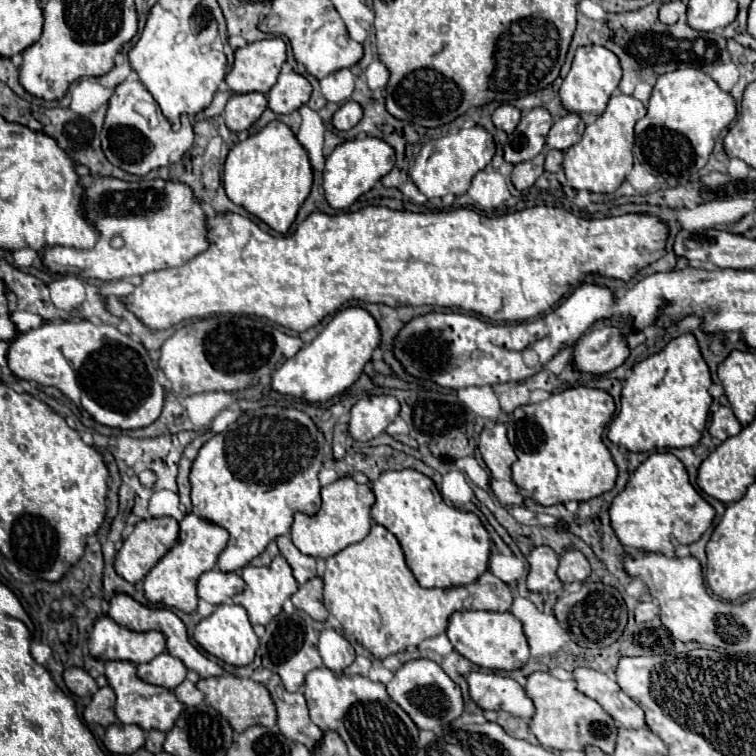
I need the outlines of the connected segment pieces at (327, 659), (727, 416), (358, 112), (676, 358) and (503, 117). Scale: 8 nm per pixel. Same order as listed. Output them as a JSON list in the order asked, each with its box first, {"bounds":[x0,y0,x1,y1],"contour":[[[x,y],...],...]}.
[{"bounds":[319,629,355,671],"contour":[[[323,629],[319,635],[319,653],[323,659],[323,665],[331,671],[337,671],[337,667],[345,669],[353,663],[355,651],[351,643],[339,635],[335,629]]]},{"bounds":[709,407,741,441],"contour":[[[719,407],[715,413],[713,413],[713,419],[711,419],[711,425],[709,425],[709,433],[711,437],[719,439],[719,441],[725,441],[733,435],[737,435],[741,431],[741,423],[737,421],[737,417],[733,415],[733,411],[729,407]]]},{"bounds":[333,101,363,131],"contour":[[[347,101],[333,115],[333,127],[337,131],[349,131],[361,121],[361,117],[363,117],[363,107],[359,103],[355,103],[355,101]]]},{"bounds":[607,333,711,451],"contour":[[[693,333],[671,339],[657,353],[635,363],[621,391],[621,411],[609,425],[607,437],[627,451],[693,447],[699,443],[711,405],[711,371]]]},{"bounds":[493,105,521,133],"contour":[[[499,105],[493,113],[493,123],[497,129],[503,129],[505,133],[515,131],[517,123],[521,119],[521,111],[515,105]]]}]

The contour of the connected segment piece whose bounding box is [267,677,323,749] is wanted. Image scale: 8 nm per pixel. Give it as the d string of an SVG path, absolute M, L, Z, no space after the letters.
M273 677L267 683L267 689L277 707L277 727L281 735L287 737L289 741L299 741L305 747L313 749L321 739L323 731L311 721L303 693L285 691L279 677Z

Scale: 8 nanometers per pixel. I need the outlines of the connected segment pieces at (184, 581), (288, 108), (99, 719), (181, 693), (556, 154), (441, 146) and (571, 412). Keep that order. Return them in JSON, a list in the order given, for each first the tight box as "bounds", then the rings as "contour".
[{"bounds":[143,513,229,613],"contour":[[[187,513],[179,523],[179,539],[177,545],[171,547],[163,559],[147,573],[143,579],[145,595],[151,603],[161,603],[171,609],[179,609],[185,613],[193,613],[197,609],[197,577],[217,565],[219,551],[227,545],[229,533],[217,523],[211,523],[203,517]]]},{"bounds":[269,71,311,113],"contour":[[[283,71],[269,91],[269,109],[273,113],[293,113],[305,105],[309,97],[311,83],[295,71]]]},{"bounds":[83,685,115,727],"contour":[[[107,685],[107,687],[101,687],[95,695],[93,695],[93,699],[91,699],[91,703],[85,707],[85,711],[83,711],[83,717],[85,717],[85,721],[89,721],[89,723],[97,723],[97,725],[103,725],[103,727],[107,727],[107,725],[111,725],[111,723],[115,723],[115,693],[113,693],[113,689]]]},{"bounds":[173,679,203,705],"contour":[[[185,679],[181,685],[177,685],[177,689],[173,691],[175,697],[183,703],[183,705],[199,705],[203,701],[203,693],[195,687],[195,683],[191,683],[189,679]]]},{"bounds":[545,149,563,171],"contour":[[[549,149],[547,159],[545,159],[545,171],[559,171],[561,163],[563,163],[563,151]]]},{"bounds":[409,127,495,199],"contour":[[[485,127],[461,129],[457,133],[443,135],[439,139],[429,139],[423,145],[419,157],[415,159],[409,177],[427,199],[445,197],[447,193],[463,195],[473,175],[481,171],[485,165],[489,165],[493,155],[495,155],[495,139]]]},{"bounds":[507,385,617,505],"contour":[[[583,385],[551,393],[539,403],[517,407],[507,423],[507,437],[517,455],[517,461],[511,467],[517,487],[531,493],[533,499],[537,499],[541,505],[557,505],[571,499],[587,501],[611,491],[617,479],[617,465],[611,457],[611,451],[603,443],[603,431],[607,427],[607,421],[611,421],[614,411],[615,401],[607,391]]]}]

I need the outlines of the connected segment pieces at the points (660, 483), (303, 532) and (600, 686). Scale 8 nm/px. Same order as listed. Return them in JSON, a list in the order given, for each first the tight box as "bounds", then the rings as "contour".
[{"bounds":[611,453,715,555],"contour":[[[651,453],[633,473],[627,487],[613,499],[611,527],[619,541],[633,551],[669,555],[677,545],[697,541],[713,523],[715,509],[691,485],[685,465],[671,453]]]},{"bounds":[291,475,375,557],"contour":[[[345,475],[339,477],[335,483],[321,487],[321,507],[315,515],[305,515],[305,513],[295,513],[295,521],[291,525],[291,541],[295,547],[313,557],[331,557],[339,553],[343,547],[363,541],[371,529],[371,507],[375,503],[375,495],[369,485],[357,483],[355,477]]]},{"bounds":[573,667,645,729],"contour":[[[577,667],[573,671],[573,679],[577,683],[577,689],[589,699],[597,701],[619,725],[627,729],[645,727],[643,709],[621,691],[613,677],[589,667]]]}]

